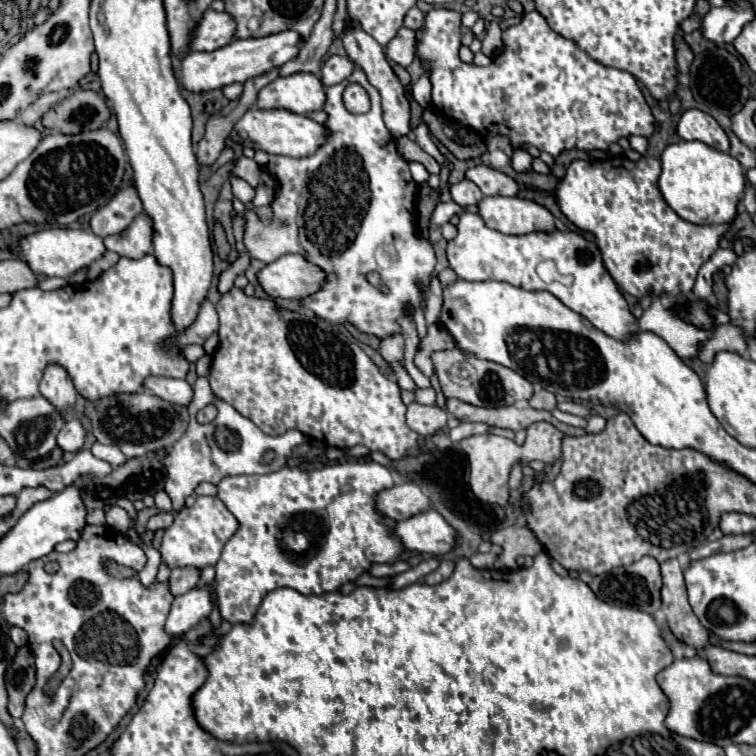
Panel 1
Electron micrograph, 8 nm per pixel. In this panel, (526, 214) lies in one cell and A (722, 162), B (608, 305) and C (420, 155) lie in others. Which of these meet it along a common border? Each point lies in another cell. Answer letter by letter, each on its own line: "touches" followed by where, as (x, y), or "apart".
A: apart
B: touches (507, 233)
C: apart

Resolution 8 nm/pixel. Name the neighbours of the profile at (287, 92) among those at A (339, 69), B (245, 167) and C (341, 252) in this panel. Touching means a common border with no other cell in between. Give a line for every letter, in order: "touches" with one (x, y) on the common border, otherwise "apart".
A: touches (322, 81)
B: apart
C: touches (325, 98)

